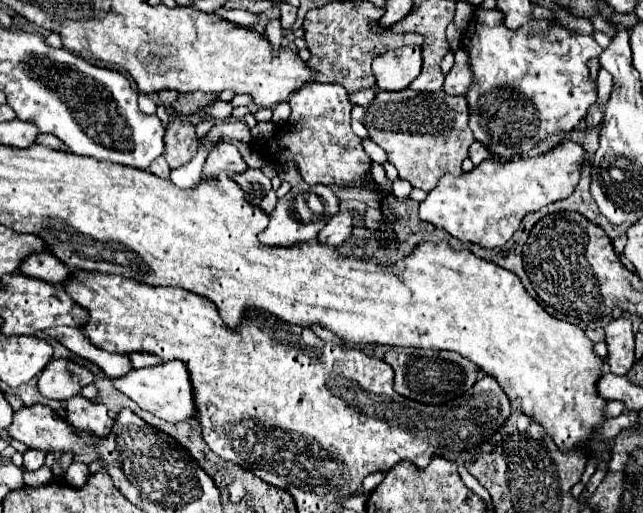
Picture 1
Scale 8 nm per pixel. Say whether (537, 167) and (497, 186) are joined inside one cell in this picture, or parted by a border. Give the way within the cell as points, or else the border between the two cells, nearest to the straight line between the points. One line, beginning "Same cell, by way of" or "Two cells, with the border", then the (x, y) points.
Same cell, by way of (517, 176)

